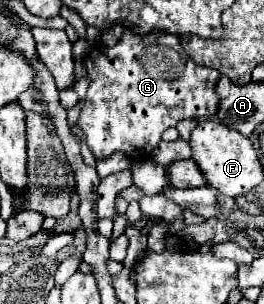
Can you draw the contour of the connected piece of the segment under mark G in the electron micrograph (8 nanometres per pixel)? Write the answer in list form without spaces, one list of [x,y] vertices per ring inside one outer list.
[[[125,29],[115,47],[93,47],[85,55],[83,63],[91,85],[83,99],[85,105],[77,125],[81,127],[95,159],[107,159],[113,153],[123,153],[131,159],[149,159],[151,151],[159,147],[165,129],[175,127],[183,119],[197,119],[217,113],[219,95],[215,95],[215,83],[219,79],[219,71],[195,65],[193,59],[185,55],[177,35],[153,31],[151,35],[141,37],[135,31]]]

